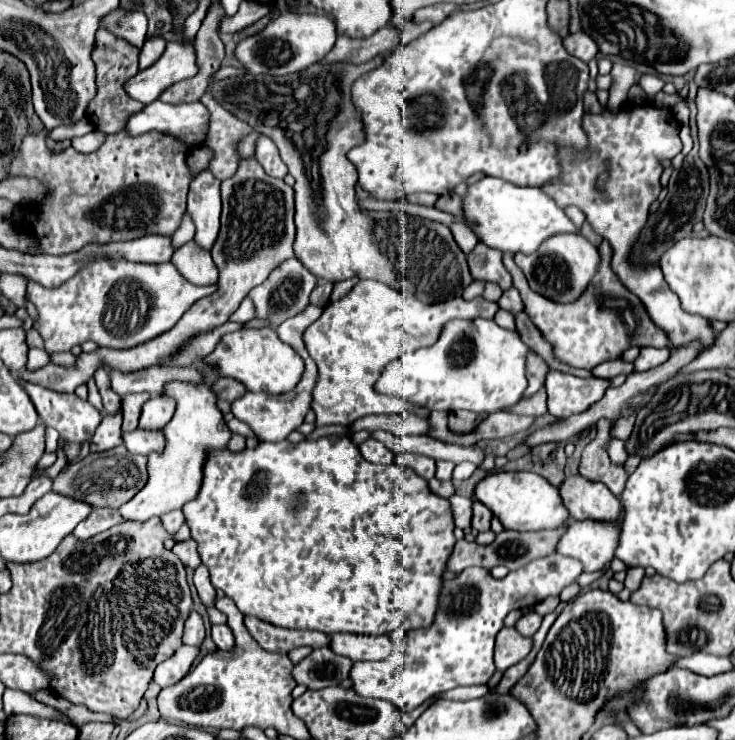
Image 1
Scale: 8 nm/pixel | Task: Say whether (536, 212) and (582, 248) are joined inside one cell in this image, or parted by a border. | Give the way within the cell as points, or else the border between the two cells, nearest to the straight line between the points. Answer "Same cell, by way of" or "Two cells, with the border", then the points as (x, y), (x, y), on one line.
Two cells, with the border (512, 255), (516, 253), (535, 253), (544, 241), (547, 241), (554, 235), (562, 233), (581, 235)

